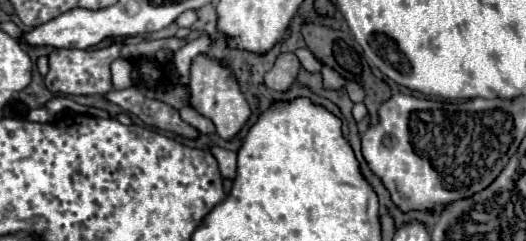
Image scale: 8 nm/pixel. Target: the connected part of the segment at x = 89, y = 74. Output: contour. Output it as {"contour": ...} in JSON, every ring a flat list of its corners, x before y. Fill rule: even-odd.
{"contour":[[119,45,107,49,57,49,49,57,49,73,45,85,53,93,65,95,107,95,113,89,109,65,119,57]]}

